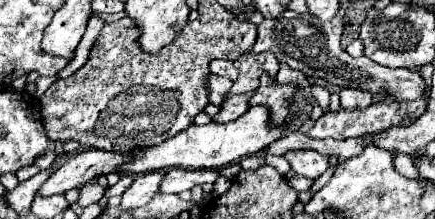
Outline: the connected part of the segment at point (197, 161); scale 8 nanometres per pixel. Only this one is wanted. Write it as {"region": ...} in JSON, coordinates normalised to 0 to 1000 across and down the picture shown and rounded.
{"region":[[[586,479],[577,489],[563,525],[554,525],[545,553],[531,553],[531,562],[494,562],[485,553],[480,571],[439,571],[434,589],[407,607],[398,635],[361,662],[361,671],[343,671],[343,680],[324,680],[310,699],[306,735],[301,744],[287,744],[278,753],[278,790],[338,790],[338,781],[366,781],[366,772],[379,772],[379,763],[421,763],[421,772],[508,772],[517,753],[531,753],[540,744],[545,726],[554,717],[568,717],[568,708],[586,708],[591,689],[609,680],[618,653],[628,653],[632,635],[646,635],[655,598],[655,562],[632,580],[623,571],[618,553],[618,498],[609,479]]]}

